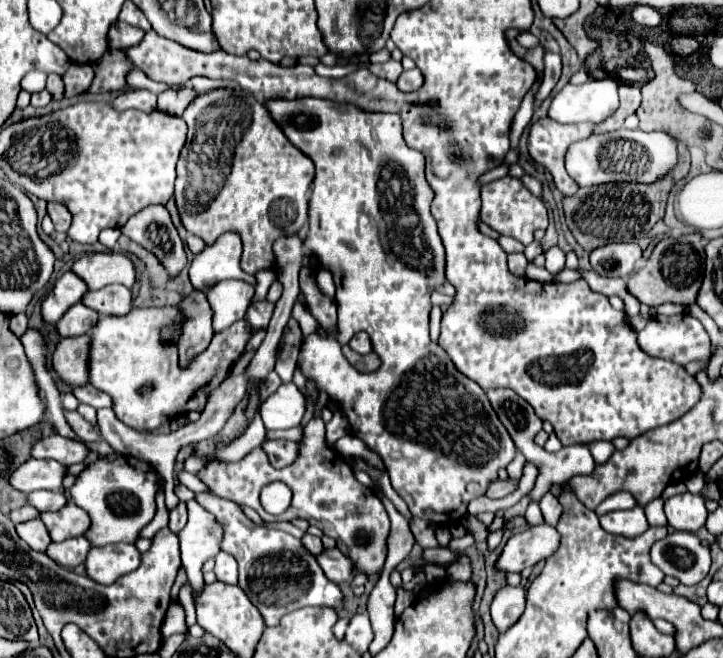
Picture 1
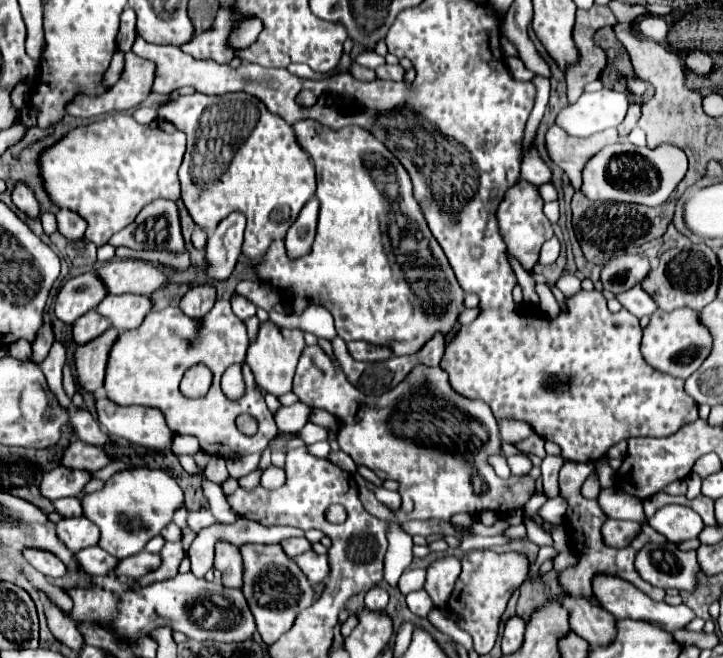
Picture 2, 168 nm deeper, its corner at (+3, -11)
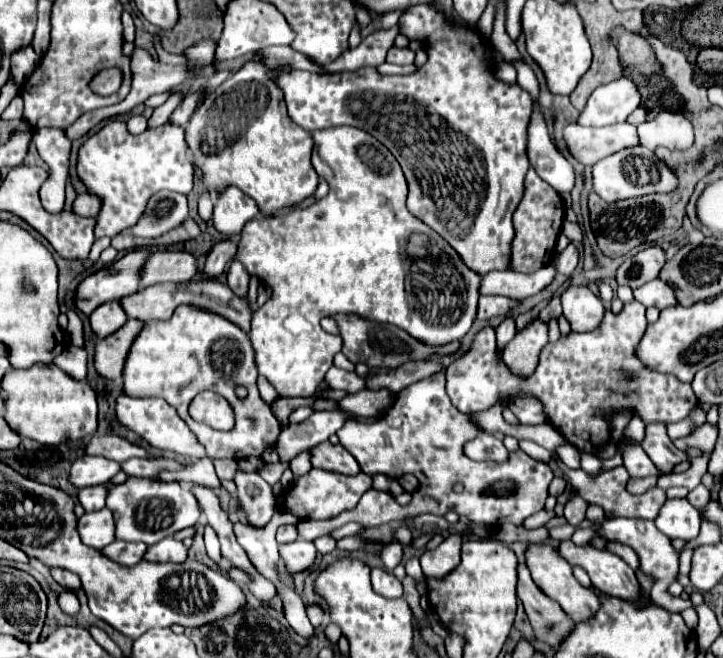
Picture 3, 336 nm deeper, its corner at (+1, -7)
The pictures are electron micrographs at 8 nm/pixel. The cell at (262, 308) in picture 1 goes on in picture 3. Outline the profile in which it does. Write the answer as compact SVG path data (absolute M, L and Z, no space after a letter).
M233 259L229 269L227 269L227 283L229 287L237 293L237 295L247 295L247 285L249 285L249 273L247 269L237 261Z

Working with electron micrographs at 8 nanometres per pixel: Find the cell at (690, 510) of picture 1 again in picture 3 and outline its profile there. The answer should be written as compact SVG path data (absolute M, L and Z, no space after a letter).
M667 499L655 525L669 539L691 541L699 535L699 511L687 499Z

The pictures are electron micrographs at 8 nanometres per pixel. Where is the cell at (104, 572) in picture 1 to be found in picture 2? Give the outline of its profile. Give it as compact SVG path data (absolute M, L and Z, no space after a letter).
M141 551L137 555L131 555L129 559L121 559L117 563L117 567L113 569L113 575L115 577L129 577L129 579L139 579L143 577L145 573L157 569L161 563L161 557L159 553L147 553L147 551Z

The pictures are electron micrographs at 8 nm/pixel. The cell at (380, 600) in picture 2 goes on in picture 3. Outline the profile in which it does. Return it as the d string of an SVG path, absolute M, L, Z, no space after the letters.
M373 569L371 571L371 583L373 583L373 589L387 599L397 599L403 595L401 581L385 569Z

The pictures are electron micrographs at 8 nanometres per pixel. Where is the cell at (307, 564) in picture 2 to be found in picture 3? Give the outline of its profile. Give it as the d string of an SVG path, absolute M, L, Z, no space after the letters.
M299 537L299 539L295 539L295 543L279 545L279 555L281 555L285 567L291 573L297 573L297 571L305 571L305 569L313 567L317 549L311 541L305 541L303 537Z

